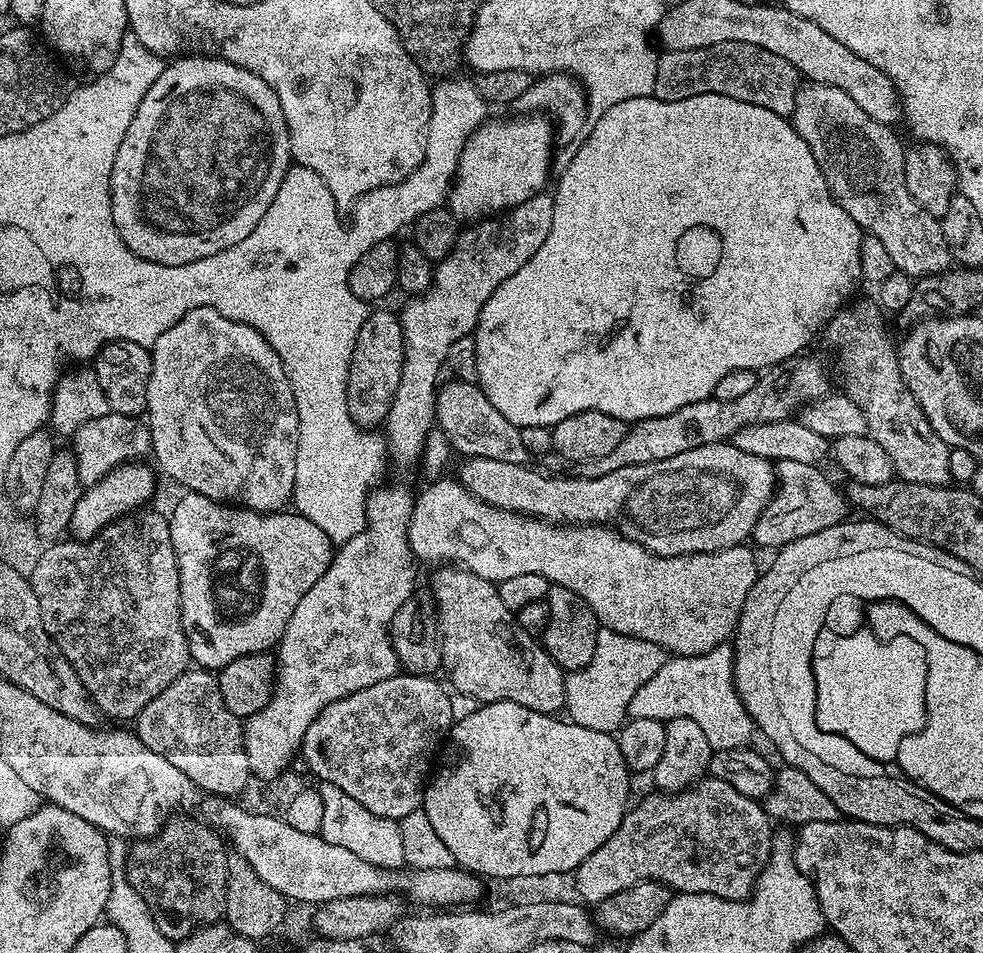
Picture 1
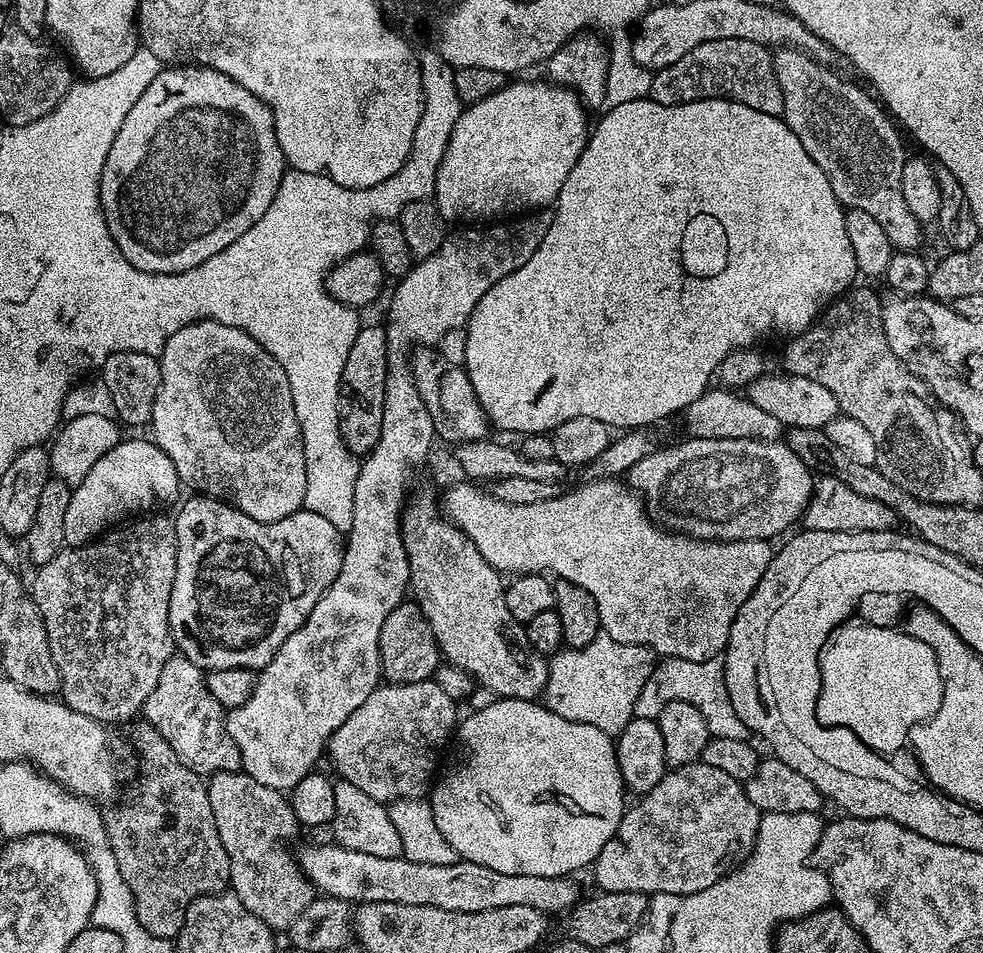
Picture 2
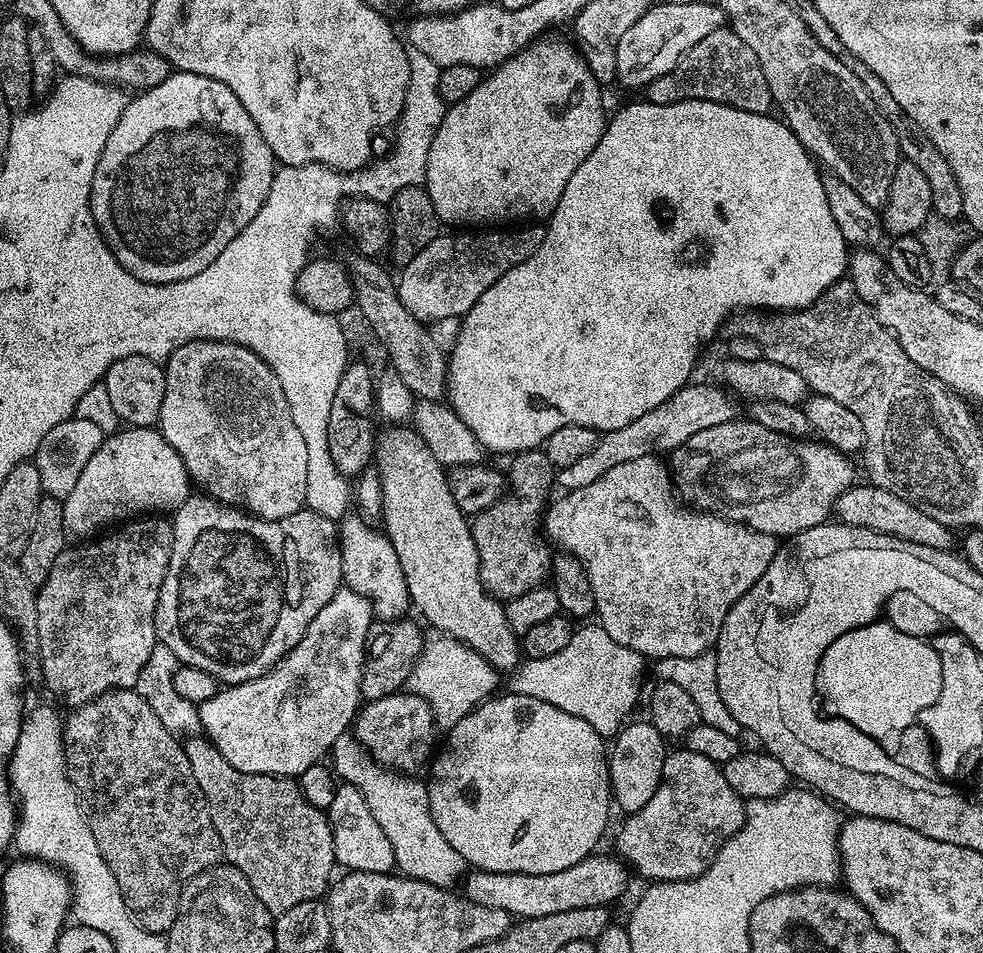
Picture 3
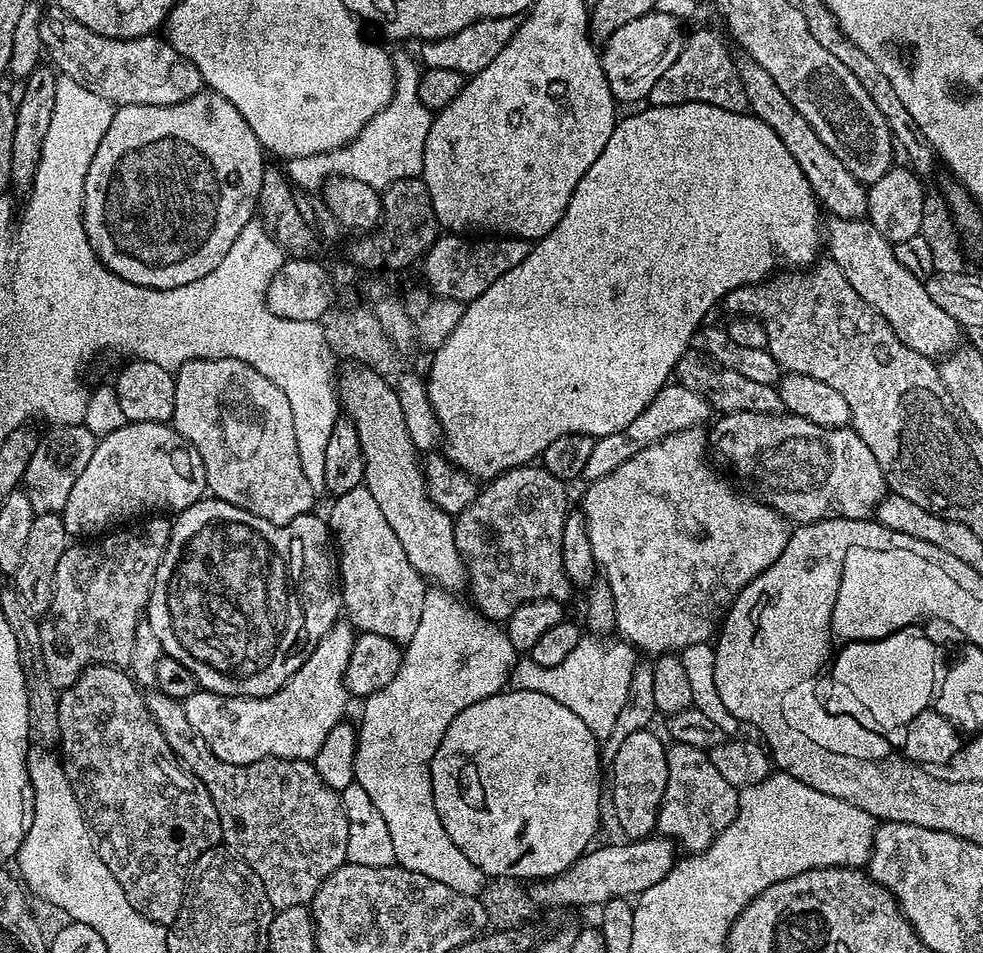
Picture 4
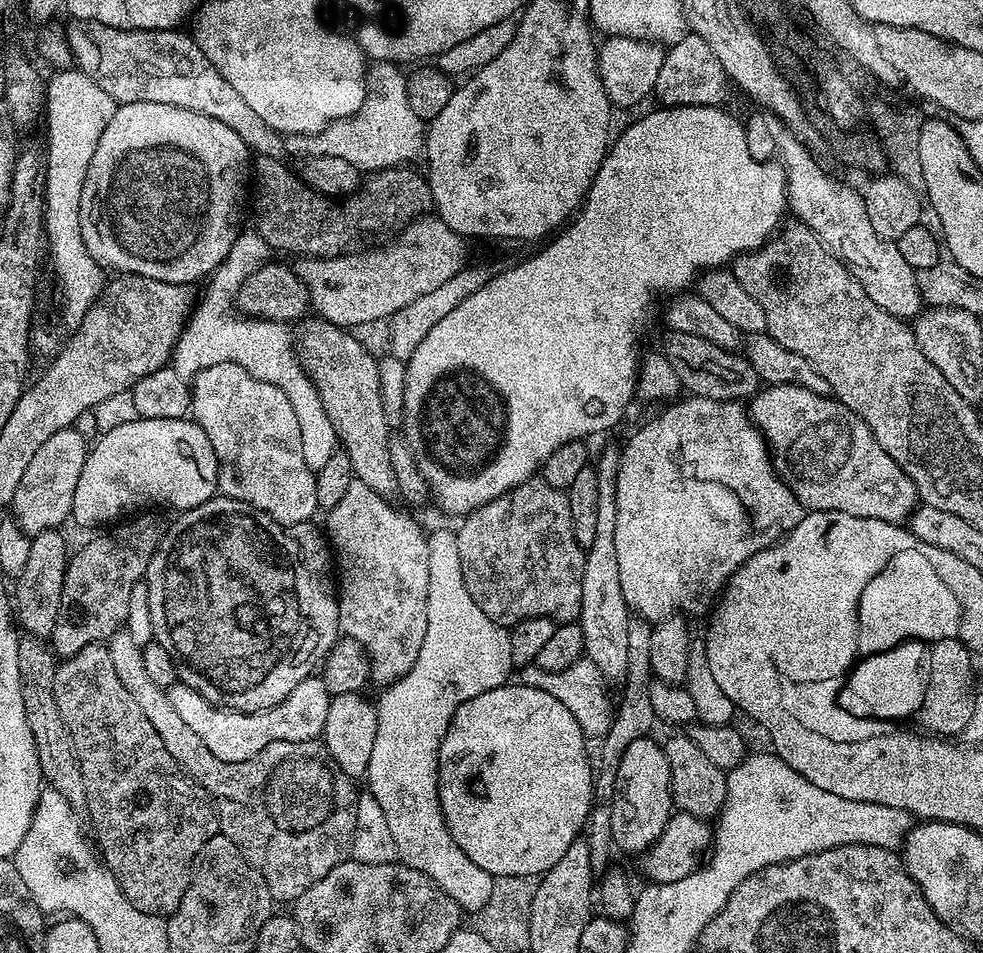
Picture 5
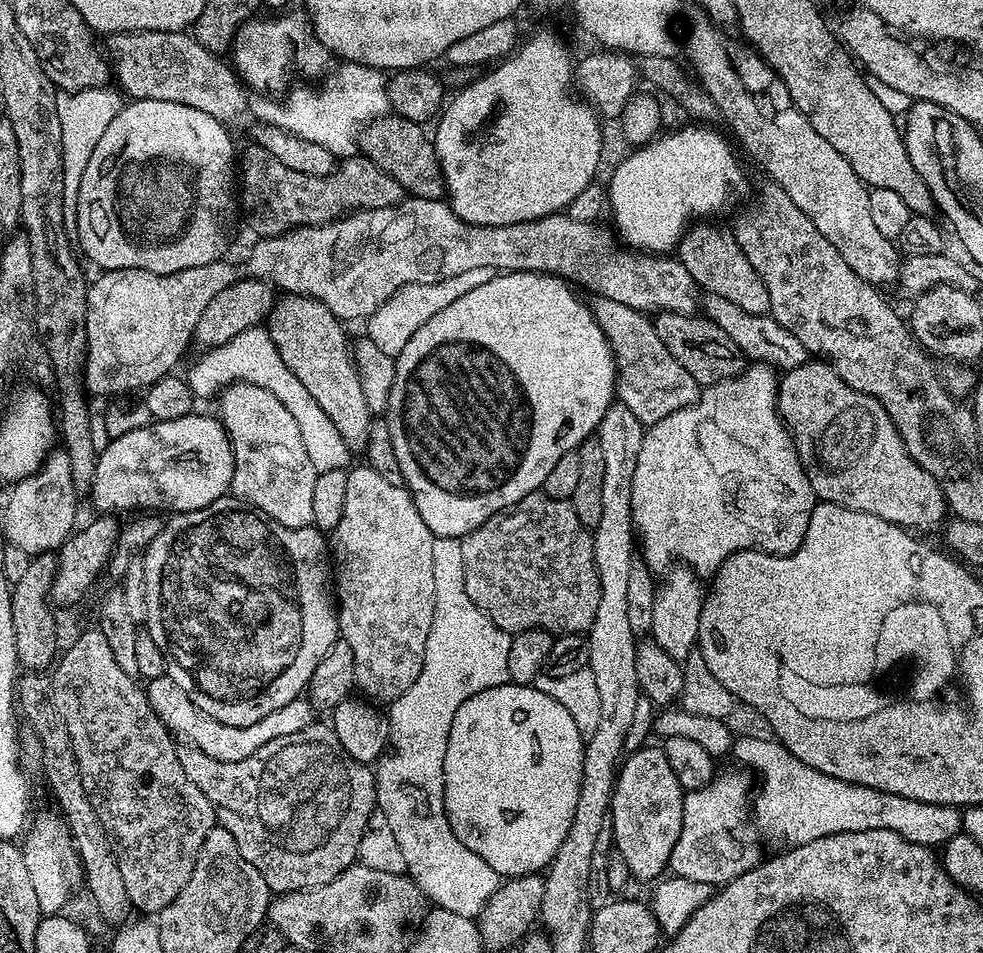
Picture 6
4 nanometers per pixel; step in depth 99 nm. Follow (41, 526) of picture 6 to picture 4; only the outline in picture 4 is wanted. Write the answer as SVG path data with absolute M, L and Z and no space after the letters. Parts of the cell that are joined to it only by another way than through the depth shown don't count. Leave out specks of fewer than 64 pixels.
M64 422L53 428L56 428L53 432L41 435L37 439L36 449L26 466L26 474L22 481L23 491L27 492L30 506L37 514L63 513L66 498L70 498L70 489L75 480L82 475L82 470L86 470L98 439L80 422Z

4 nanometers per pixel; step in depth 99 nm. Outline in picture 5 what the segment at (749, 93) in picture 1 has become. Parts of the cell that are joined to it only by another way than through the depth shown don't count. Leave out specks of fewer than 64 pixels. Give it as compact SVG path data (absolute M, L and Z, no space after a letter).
M689 34L686 38L682 38L682 42L671 45L665 51L664 61L662 62L662 70L658 74L658 82L656 83L655 99L660 99L659 103L664 106L710 106L715 108L723 105L724 99L728 96L728 88L730 89L730 81L726 70L722 70L722 62L718 62L718 57L714 55L714 50L710 50L710 46L706 46L706 42L700 36Z

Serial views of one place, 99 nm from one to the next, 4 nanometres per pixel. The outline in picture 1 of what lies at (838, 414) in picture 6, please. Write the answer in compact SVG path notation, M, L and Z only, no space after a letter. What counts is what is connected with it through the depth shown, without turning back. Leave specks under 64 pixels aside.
M731 442L719 444L707 444L698 446L698 450L686 450L686 454L678 454L675 458L662 458L662 462L646 462L643 466L622 466L622 470L614 470L611 474L602 474L602 478L586 478L579 474L568 476L543 476L535 472L532 466L511 464L510 462L498 462L494 458L467 457L460 468L458 479L466 490L470 490L482 502L486 502L495 508L501 508L507 512L517 512L519 516L534 516L538 520L545 520L547 524L575 526L577 524L603 524L611 526L617 532L621 532L626 538L638 542L646 550L650 550L659 556L693 556L699 552L717 552L733 548L735 544L744 544L749 539L762 514L762 510L770 502L773 492L776 490L776 469L773 461L766 458L758 458L758 454L746 454L746 450L738 450Z

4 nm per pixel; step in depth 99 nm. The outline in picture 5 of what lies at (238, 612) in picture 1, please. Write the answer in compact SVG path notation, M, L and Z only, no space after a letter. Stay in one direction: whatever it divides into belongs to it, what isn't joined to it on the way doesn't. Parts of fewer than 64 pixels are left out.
M215 495L202 506L190 508L179 513L173 524L167 525L164 537L156 552L150 558L146 573L146 583L150 594L150 622L154 622L155 643L170 650L179 683L190 686L206 698L206 702L216 704L219 708L232 708L235 712L261 712L270 706L278 706L308 676L321 667L328 651L336 645L340 631L340 602L338 584L334 579L334 556L330 551L325 533L312 528L311 523L293 524L291 527L279 524L269 516L251 508L246 502L233 500L230 496Z

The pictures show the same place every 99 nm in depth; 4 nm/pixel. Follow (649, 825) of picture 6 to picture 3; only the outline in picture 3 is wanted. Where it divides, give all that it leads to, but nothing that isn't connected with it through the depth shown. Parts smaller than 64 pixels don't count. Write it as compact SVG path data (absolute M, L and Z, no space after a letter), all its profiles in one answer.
M650 722L644 724L625 723L624 727L611 741L608 758L608 773L612 779L612 799L615 807L631 814L642 810L650 798L654 798L654 790L658 790L662 778L662 766L666 755L664 735Z

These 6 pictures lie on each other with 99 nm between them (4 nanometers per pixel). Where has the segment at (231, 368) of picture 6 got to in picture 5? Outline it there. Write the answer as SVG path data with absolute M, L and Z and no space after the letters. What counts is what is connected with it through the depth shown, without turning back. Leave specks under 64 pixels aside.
M241 231L230 254L226 254L224 261L207 281L209 284L204 297L201 300L199 297L178 338L176 346L182 352L184 348L184 356L177 355L170 366L182 379L191 381L206 366L214 366L218 362L234 362L242 366L242 370L254 374L254 378L270 382L270 386L278 386L278 390L290 398L290 406L294 406L294 414L298 417L298 430L302 434L302 458L306 458L306 466L315 470L330 462L332 455L338 451L338 441L330 422L330 414L326 414L318 390L300 364L293 333L288 333L289 329L275 320L253 320L237 312L234 307L238 290L252 272L258 271L265 264L268 255L270 249L259 232Z

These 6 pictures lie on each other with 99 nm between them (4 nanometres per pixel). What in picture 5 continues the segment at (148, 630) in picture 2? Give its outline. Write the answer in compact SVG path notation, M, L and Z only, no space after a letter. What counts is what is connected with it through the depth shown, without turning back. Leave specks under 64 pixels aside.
M140 514L129 519L129 524L121 523L113 536L96 536L89 544L84 544L80 549L71 553L68 569L64 572L64 585L62 586L62 606L60 617L54 626L50 637L50 647L57 657L67 658L78 654L91 644L107 642L109 638L117 635L125 627L124 619L128 613L130 590L145 579L150 558L156 552L156 547L162 542L166 531L165 521L160 521L156 514Z

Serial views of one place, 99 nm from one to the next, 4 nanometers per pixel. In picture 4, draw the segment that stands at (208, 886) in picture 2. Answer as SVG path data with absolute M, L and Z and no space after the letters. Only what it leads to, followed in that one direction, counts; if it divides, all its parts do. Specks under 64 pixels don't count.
M92 664L71 686L59 693L58 722L60 723L60 738L58 744L59 747L64 747L62 763L66 770L66 778L78 798L80 808L84 812L84 819L88 822L88 827L92 829L96 849L102 858L102 862L106 862L110 874L114 874L114 878L118 878L118 886L122 886L126 898L130 898L130 906L134 906L134 910L138 910L138 914L142 914L159 924L171 926L184 908L186 885L190 880L192 865L196 863L196 859L201 854L213 851L221 843L220 819L218 818L218 810L214 810L210 790L206 790L204 783L196 779L180 763L180 760L174 754L174 750L170 750L170 742L166 742L166 738L162 738L162 730L158 730L158 722L154 722L144 697L145 693L141 691L136 681L123 667L115 664Z

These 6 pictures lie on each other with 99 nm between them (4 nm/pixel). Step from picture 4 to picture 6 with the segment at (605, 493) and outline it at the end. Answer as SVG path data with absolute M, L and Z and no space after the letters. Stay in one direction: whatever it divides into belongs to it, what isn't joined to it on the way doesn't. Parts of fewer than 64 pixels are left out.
M752 362L739 372L734 378L723 380L717 384L709 384L701 391L699 400L695 404L686 406L666 418L662 422L651 425L642 438L642 446L638 446L638 462L634 466L632 479L632 522L635 531L644 538L644 548L648 552L665 552L668 556L681 556L697 576L711 578L722 566L726 558L736 552L759 550L771 552L777 556L790 556L800 551L804 543L804 535L810 526L812 512L817 506L816 495L804 472L804 464L800 460L800 453L796 450L794 437L786 427L778 407L778 372L770 364Z

